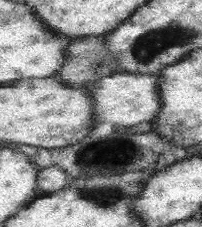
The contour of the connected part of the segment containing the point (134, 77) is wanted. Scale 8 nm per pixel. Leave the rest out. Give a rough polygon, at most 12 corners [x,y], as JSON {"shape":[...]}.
{"shape":[[113,73],[86,87],[94,122],[137,126],[162,108],[160,73]]}

